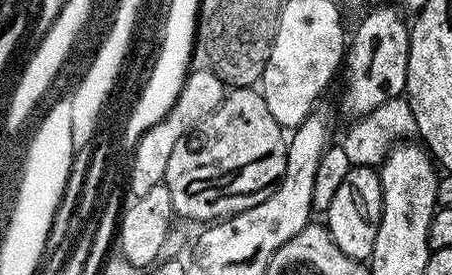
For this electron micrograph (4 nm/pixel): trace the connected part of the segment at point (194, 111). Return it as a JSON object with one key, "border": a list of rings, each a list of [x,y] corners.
{"border":[[[190,69],[188,71],[174,106],[132,147],[133,167],[129,170],[129,190],[134,199],[146,196],[152,186],[164,183],[167,160],[171,157],[175,144],[179,144],[179,140],[183,140],[183,136],[187,136],[197,123],[211,112],[215,112],[215,108],[219,108],[226,93],[227,87],[219,80],[219,76],[211,76],[211,72],[206,70]]]}

